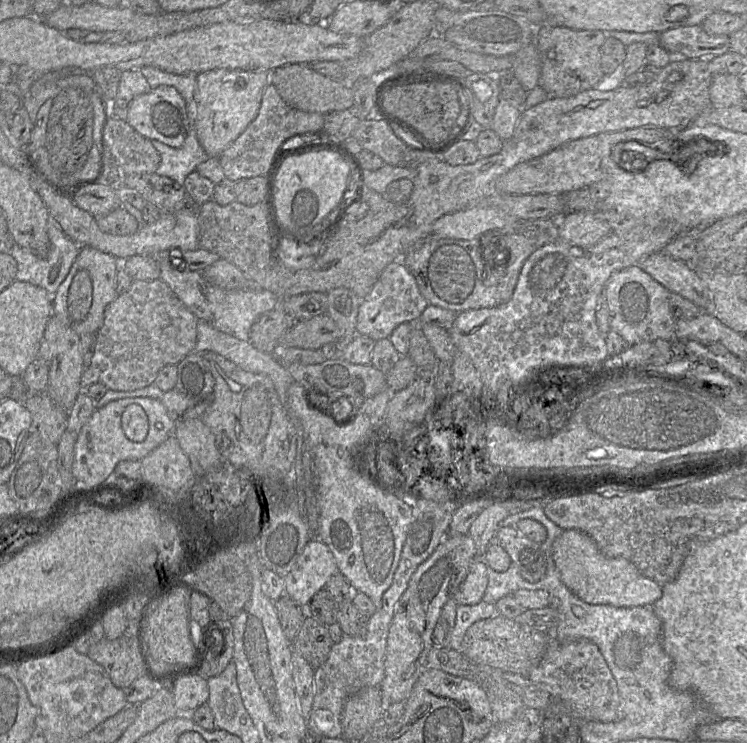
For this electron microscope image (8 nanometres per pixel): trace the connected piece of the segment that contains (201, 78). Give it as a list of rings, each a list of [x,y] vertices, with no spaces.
[[[213,69],[196,75],[194,128],[208,157],[219,157],[257,116],[264,89],[270,83],[269,71]]]

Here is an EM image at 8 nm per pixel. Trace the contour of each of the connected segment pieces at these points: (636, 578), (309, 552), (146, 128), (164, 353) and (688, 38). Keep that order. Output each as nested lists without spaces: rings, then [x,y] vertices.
[[[564,530],[554,540],[552,558],[567,588],[592,605],[651,607],[663,594],[662,586],[644,576],[635,564],[625,558],[605,555],[590,536],[578,530]]]
[[[313,537],[304,547],[292,570],[284,577],[285,594],[299,606],[309,604],[312,597],[325,588],[328,580],[337,571],[335,558],[329,548],[318,538]]]
[[[161,85],[148,93],[135,96],[128,103],[126,122],[140,135],[150,140],[158,140],[170,147],[179,148],[188,134],[186,104],[176,88]]]
[[[160,278],[152,281],[133,281],[129,290],[118,295],[104,311],[102,326],[96,333],[94,354],[90,365],[81,375],[82,389],[85,390],[97,382],[104,384],[107,389],[116,391],[133,391],[149,386],[165,365],[178,365],[182,359],[194,351],[198,320]]]
[[[701,25],[665,30],[659,33],[659,45],[667,50],[673,57],[686,59],[715,57],[730,51],[729,36],[708,34]]]

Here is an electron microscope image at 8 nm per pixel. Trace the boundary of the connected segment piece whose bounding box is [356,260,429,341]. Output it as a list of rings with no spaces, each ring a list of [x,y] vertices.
[[[401,260],[393,261],[384,268],[371,291],[361,300],[356,318],[356,334],[374,341],[389,338],[401,323],[417,323],[428,305],[407,267]]]

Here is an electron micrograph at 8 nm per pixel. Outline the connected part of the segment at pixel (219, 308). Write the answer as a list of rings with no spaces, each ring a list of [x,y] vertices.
[[[207,282],[206,298],[213,312],[211,325],[217,330],[249,341],[251,326],[265,312],[271,311],[279,305],[278,297],[268,290],[225,290]]]

